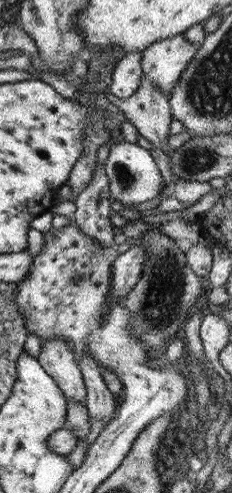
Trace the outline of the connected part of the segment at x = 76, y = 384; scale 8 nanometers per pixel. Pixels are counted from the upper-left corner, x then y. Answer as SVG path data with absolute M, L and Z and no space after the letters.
M54 335L47 341L41 342L36 360L62 391L64 397L77 402L86 400L84 381L76 362L75 353L68 346L66 339Z

